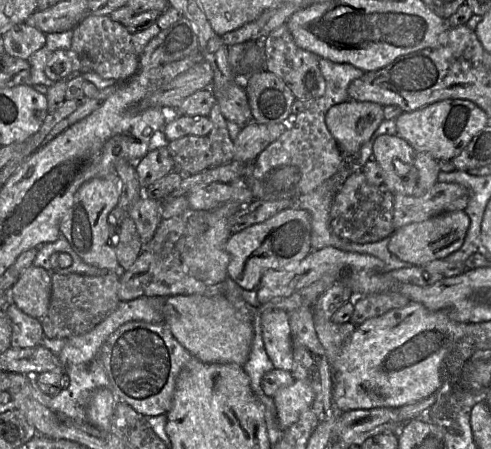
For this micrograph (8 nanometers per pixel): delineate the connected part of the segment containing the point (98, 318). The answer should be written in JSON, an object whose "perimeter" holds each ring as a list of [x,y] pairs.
{"perimeter":[[[108,272],[104,276],[77,273],[52,274],[52,294],[48,312],[39,319],[46,338],[67,339],[92,330],[109,316],[120,303],[118,289],[120,276]]]}

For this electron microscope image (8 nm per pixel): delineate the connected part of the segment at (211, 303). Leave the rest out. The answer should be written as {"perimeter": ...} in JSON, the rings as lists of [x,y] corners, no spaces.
{"perimeter":[[[177,295],[165,299],[163,322],[176,340],[194,357],[204,363],[234,363],[244,366],[254,331],[250,314],[236,309],[224,295]]]}

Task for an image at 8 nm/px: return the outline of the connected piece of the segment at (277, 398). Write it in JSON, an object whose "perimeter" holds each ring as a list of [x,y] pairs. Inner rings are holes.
{"perimeter":[[[295,380],[280,388],[273,398],[277,424],[285,430],[298,420],[302,412],[311,408],[315,393],[307,383]]]}

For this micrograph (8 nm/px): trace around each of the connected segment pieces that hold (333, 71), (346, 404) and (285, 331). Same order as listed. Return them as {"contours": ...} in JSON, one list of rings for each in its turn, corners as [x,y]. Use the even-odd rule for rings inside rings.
{"contours":[[[[319,59],[319,68],[326,82],[325,94],[316,99],[317,111],[325,114],[332,106],[349,100],[349,85],[364,74],[351,64]]],[[[422,304],[406,306],[356,326],[334,361],[333,402],[340,411],[381,407],[400,408],[435,394],[442,384],[441,367],[454,345],[466,335],[467,323],[452,320],[447,312],[431,311]]],[[[280,309],[263,311],[261,324],[265,349],[274,368],[291,372],[294,359],[289,314]]]]}

